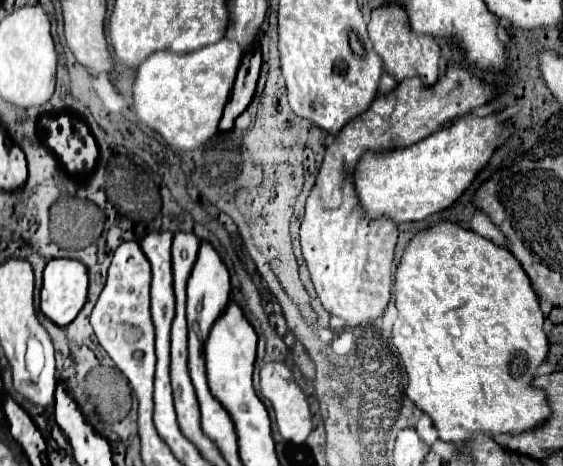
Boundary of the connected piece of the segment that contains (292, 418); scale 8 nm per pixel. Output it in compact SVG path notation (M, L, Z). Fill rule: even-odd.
M271 361L261 367L261 393L271 401L279 433L285 441L291 441L295 445L303 445L305 439L311 433L311 413L309 413L309 401L303 389L293 379L291 367L287 367L283 361Z

